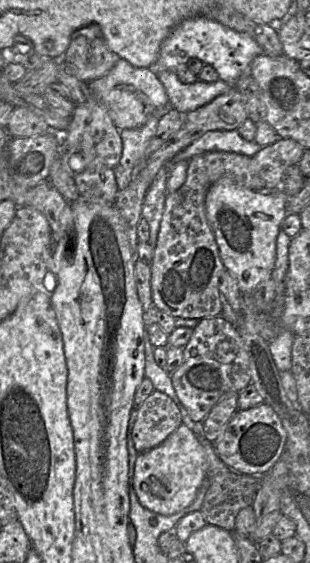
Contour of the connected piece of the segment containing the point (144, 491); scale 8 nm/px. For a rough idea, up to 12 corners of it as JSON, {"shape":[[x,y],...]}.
{"shape":[[182,423],[138,454],[133,487],[168,516],[206,477],[200,437]]}

